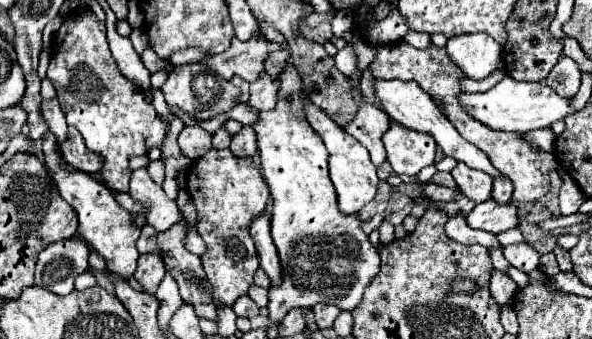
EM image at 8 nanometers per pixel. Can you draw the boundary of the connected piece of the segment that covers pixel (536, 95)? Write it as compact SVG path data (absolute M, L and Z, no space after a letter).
M505 75L501 83L497 83L493 89L485 91L485 93L459 95L459 101L461 101L463 109L471 117L479 119L483 125L487 125L491 129L499 129L499 131L517 131L517 133L551 127L553 121L565 119L567 115L575 113L575 109L571 107L571 99L563 99L547 83L517 81L517 79L511 79L509 75Z

